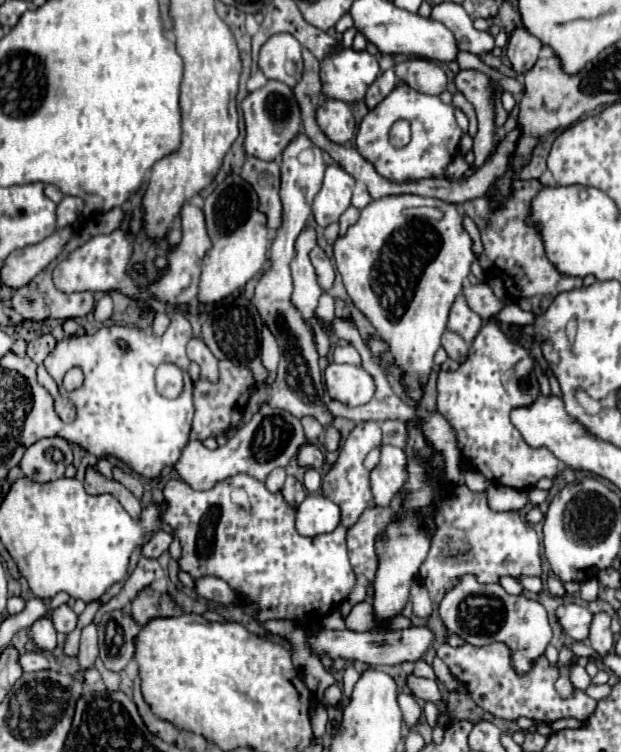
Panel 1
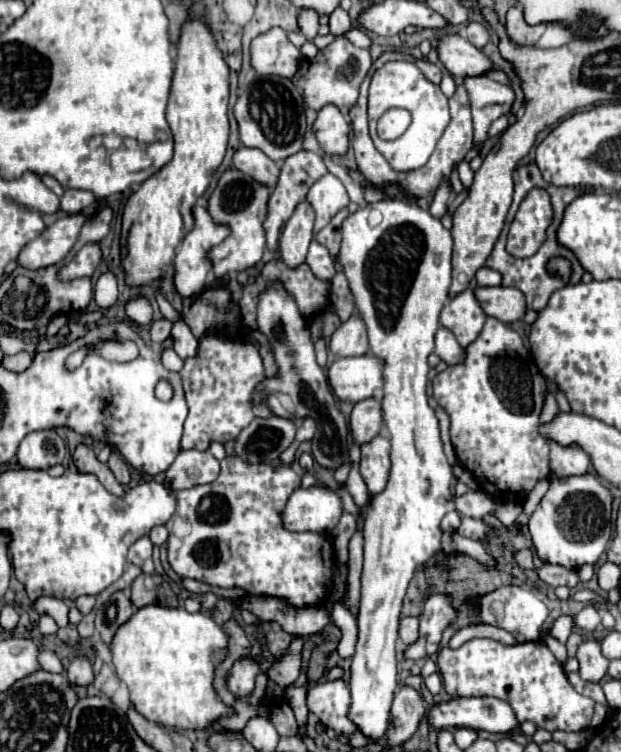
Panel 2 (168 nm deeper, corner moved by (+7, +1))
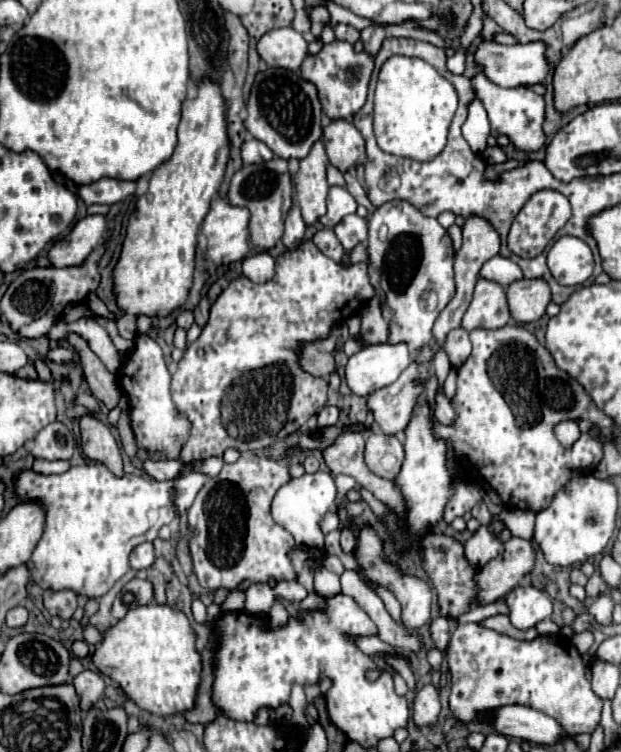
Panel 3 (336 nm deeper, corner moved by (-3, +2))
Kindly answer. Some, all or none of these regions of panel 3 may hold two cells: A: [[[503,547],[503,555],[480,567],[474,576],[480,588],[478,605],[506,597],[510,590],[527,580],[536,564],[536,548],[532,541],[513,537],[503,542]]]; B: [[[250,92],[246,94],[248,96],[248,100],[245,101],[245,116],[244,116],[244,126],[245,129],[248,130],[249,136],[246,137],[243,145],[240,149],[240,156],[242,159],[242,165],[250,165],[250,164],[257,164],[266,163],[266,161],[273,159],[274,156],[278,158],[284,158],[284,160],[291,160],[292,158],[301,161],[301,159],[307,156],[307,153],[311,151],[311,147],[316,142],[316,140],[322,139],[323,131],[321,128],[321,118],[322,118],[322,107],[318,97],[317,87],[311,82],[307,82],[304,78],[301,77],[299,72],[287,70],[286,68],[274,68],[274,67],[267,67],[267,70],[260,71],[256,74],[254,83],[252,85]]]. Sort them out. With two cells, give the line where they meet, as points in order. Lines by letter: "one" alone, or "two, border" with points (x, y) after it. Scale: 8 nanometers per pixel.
A: one
B: two, border (249, 136), (260, 139), (274, 155)

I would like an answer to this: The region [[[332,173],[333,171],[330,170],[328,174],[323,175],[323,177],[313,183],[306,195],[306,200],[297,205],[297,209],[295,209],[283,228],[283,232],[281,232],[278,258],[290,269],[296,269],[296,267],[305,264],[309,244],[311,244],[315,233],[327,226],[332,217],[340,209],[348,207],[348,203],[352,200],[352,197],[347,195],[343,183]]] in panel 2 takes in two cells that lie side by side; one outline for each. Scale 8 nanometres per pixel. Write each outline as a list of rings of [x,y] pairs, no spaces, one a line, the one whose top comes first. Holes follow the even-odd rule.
[[[330,170],[328,174],[315,181],[306,195],[306,200],[315,212],[315,233],[327,226],[332,217],[340,209],[348,207],[348,203],[352,200],[352,197],[347,195],[343,183],[332,173]]]
[[[307,200],[297,205],[297,209],[281,232],[279,259],[286,267],[296,269],[305,264],[309,244],[315,236],[315,212]]]

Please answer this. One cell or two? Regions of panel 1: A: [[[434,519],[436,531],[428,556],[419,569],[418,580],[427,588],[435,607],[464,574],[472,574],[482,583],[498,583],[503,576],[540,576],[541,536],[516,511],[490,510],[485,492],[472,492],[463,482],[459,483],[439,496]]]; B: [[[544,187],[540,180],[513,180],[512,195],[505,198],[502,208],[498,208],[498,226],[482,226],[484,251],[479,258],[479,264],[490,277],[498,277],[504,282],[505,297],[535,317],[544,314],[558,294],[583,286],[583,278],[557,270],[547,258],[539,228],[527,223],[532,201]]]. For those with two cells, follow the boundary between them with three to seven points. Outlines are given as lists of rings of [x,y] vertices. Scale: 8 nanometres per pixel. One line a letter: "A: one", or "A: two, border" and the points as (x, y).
A: one
B: one

